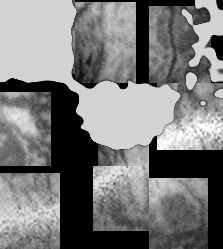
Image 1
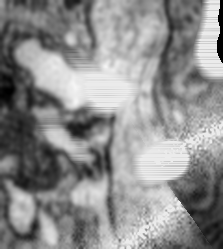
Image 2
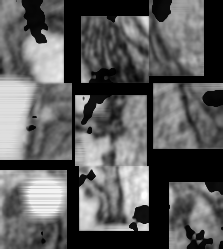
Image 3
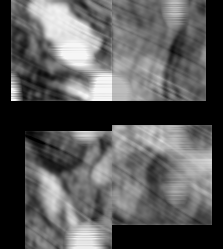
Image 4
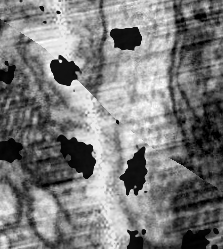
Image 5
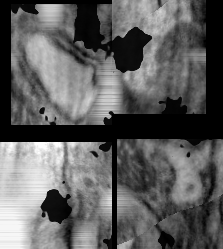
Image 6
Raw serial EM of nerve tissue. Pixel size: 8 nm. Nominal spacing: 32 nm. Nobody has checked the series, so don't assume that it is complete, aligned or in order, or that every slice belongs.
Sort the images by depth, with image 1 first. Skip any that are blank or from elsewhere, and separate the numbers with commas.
1, 2, 4, 5, 6, 3

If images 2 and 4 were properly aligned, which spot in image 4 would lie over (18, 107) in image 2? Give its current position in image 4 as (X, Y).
(28, 59)

